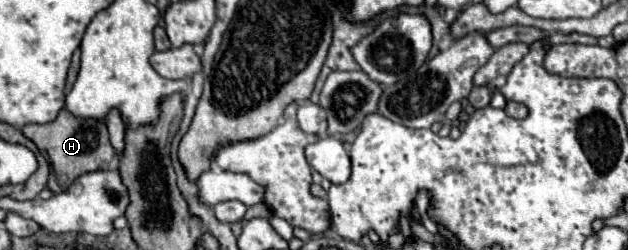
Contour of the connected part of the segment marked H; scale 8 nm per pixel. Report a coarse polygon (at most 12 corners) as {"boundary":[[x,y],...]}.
{"boundary":[[65,108],[21,132],[47,152],[61,194],[115,156],[107,124]]}

